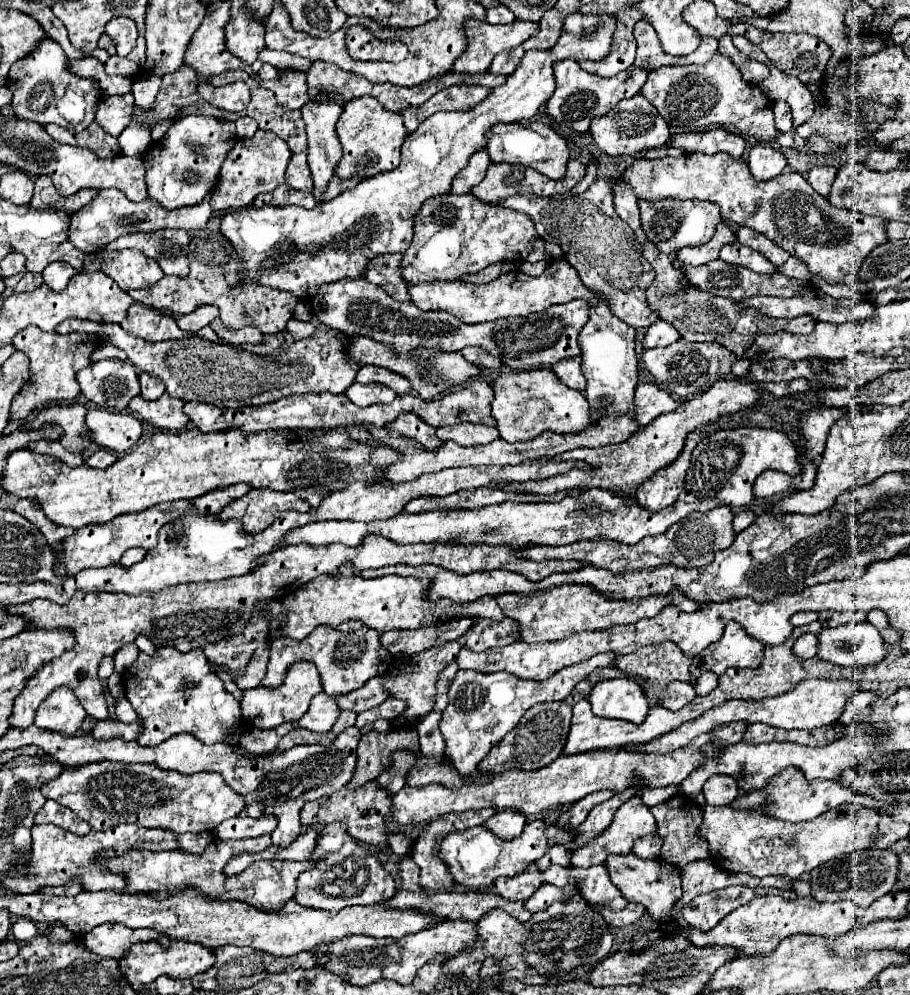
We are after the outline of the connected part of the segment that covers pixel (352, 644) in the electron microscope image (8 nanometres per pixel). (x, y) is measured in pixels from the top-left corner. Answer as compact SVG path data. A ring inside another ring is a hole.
M345 620L345 624L339 624L339 628L323 628L323 626L315 628L315 632L307 636L307 640L287 640L287 638L271 640L269 642L271 658L269 658L263 684L269 688L275 688L283 682L283 676L289 664L297 660L311 660L321 674L323 690L329 696L337 696L337 694L345 694L355 688L361 688L369 678L381 676L387 672L387 668L379 668L379 662L389 662L391 654L379 644L379 636L381 632L367 628L361 620Z

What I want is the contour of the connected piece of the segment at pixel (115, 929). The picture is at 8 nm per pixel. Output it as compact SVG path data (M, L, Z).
M101 924L99 928L87 932L87 936L81 936L81 940L83 946L87 946L87 950L91 950L93 954L115 958L117 962L123 960L127 950L137 942L159 940L163 946L169 944L167 936L159 936L159 932L151 932L151 928L133 930L121 924Z

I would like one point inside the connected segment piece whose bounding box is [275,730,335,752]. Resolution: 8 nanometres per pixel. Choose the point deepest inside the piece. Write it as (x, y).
(295, 737)

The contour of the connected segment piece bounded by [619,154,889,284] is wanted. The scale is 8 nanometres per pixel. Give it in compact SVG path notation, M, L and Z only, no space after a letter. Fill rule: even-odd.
M685 154L681 158L665 156L663 160L633 158L619 180L629 184L639 200L709 200L721 208L723 222L753 228L801 258L813 274L839 284L847 274L861 268L875 246L889 240L885 220L849 208L835 208L799 172L785 172L769 182L757 182L747 164L729 154Z

